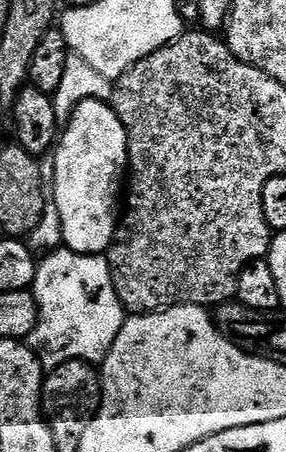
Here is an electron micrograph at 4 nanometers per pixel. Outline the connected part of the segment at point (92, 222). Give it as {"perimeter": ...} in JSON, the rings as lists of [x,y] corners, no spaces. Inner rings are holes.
{"perimeter":[[[85,100],[71,112],[69,119],[66,121],[65,127],[62,129],[61,135],[57,140],[57,147],[53,152],[54,179],[59,182],[59,201],[57,207],[59,209],[61,230],[63,231],[63,244],[70,251],[75,251],[81,255],[97,255],[106,253],[112,242],[115,241],[115,229],[117,227],[117,208],[115,212],[115,203],[120,203],[121,193],[125,188],[125,169],[128,167],[127,159],[127,131],[125,126],[121,126],[121,118],[117,118],[117,114],[111,108],[110,103],[105,100]]]}

